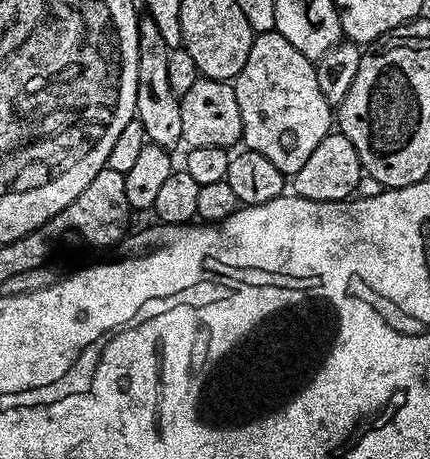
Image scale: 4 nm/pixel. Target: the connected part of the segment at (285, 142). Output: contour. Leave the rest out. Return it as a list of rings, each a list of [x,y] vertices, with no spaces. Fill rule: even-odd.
[[[263,31],[255,34],[248,61],[244,61],[244,69],[240,69],[232,82],[236,102],[240,105],[241,142],[245,150],[260,153],[260,157],[268,157],[268,161],[272,161],[272,165],[276,165],[282,175],[294,176],[304,166],[304,161],[308,161],[316,145],[320,145],[320,141],[324,141],[324,137],[332,131],[332,104],[324,97],[324,93],[320,93],[315,64],[278,31]]]

